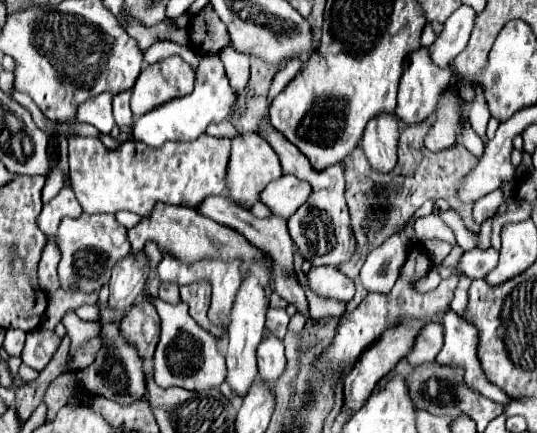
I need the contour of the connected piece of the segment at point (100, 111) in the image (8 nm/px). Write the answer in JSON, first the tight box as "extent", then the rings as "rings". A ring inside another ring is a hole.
{"extent":[76,93,116,135],"rings":[[[100,93],[98,97],[84,101],[78,107],[76,119],[80,123],[88,123],[92,127],[96,127],[98,131],[102,131],[104,135],[108,135],[112,131],[112,127],[116,125],[114,117],[112,117],[112,95],[110,93]]]}

